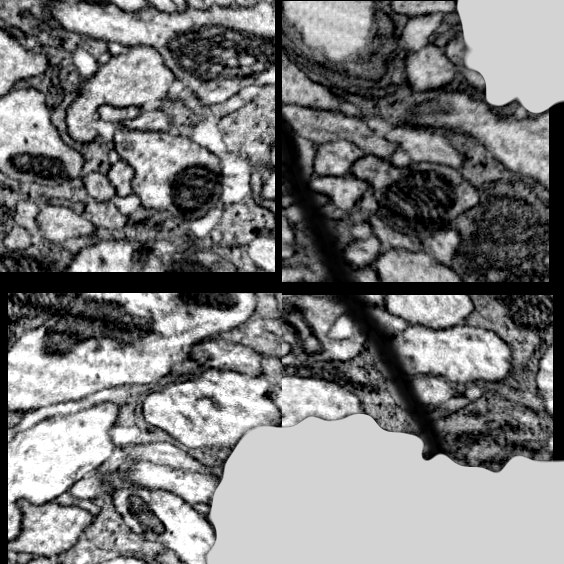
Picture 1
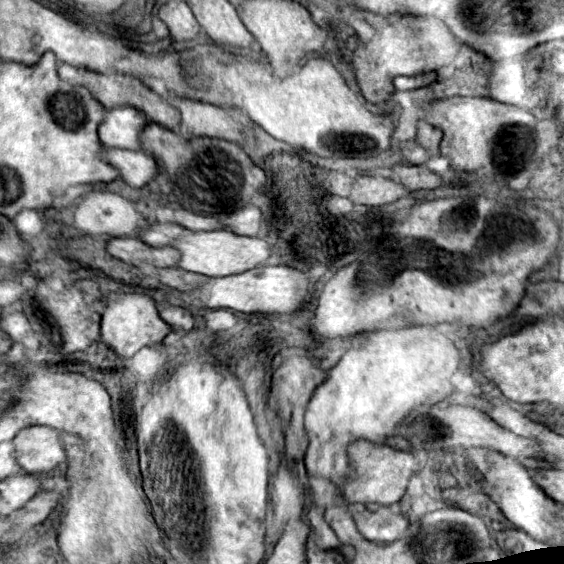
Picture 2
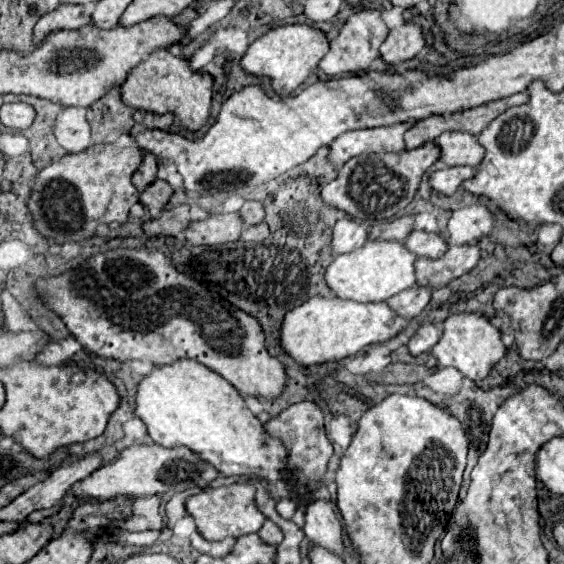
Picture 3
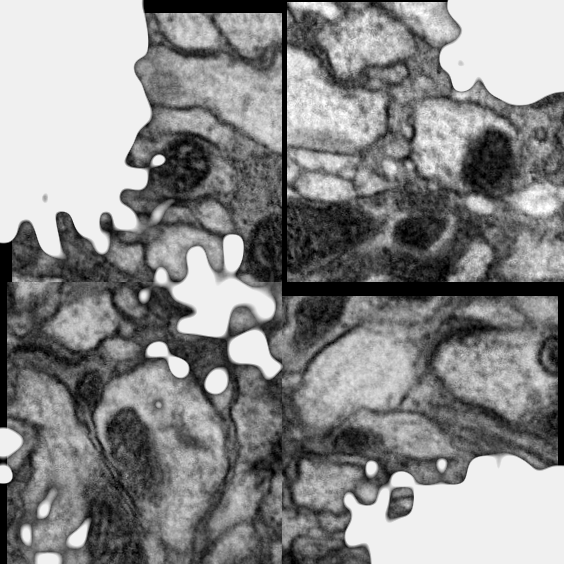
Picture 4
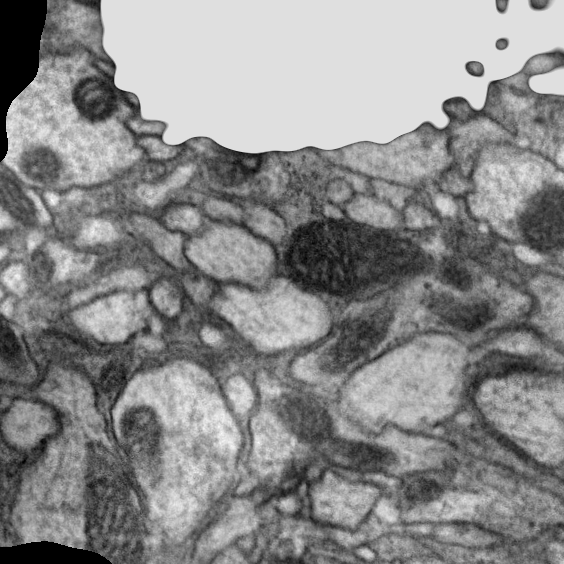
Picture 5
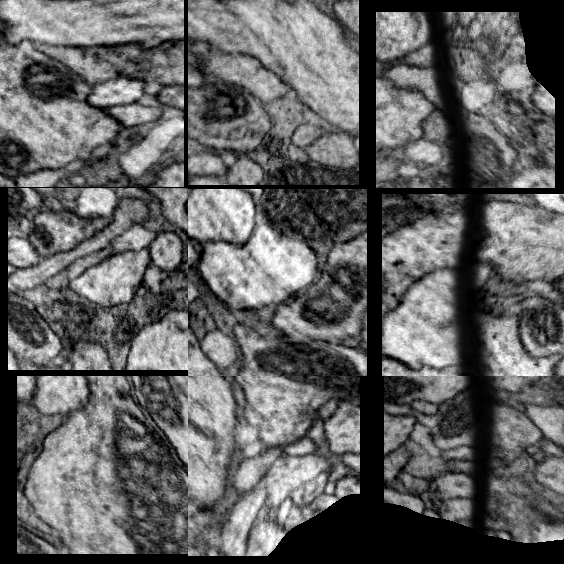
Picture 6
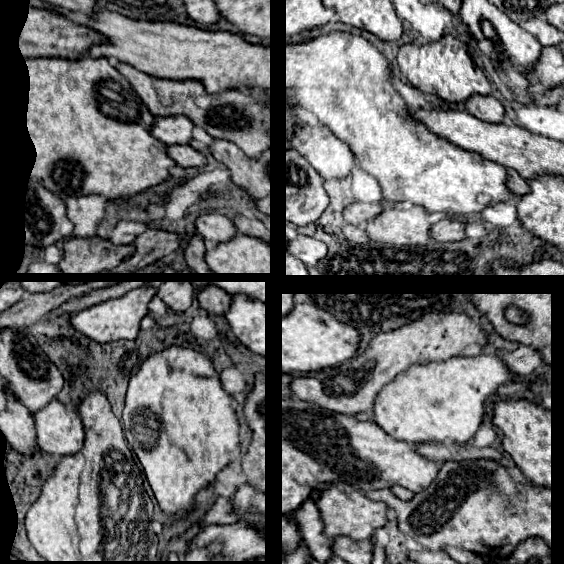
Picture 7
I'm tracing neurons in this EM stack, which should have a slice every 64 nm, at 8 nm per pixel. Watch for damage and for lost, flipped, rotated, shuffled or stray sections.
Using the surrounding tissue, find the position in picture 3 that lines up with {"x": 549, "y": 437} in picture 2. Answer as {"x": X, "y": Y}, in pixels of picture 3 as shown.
{"x": 50, "y": 484}

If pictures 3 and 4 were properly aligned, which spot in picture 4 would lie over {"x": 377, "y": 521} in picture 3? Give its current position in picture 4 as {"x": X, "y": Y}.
{"x": 190, "y": 488}

